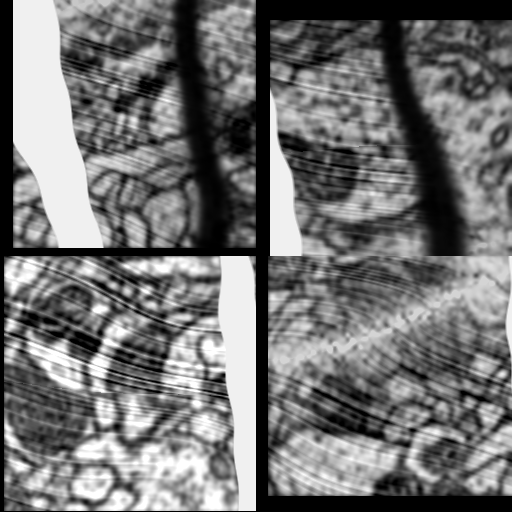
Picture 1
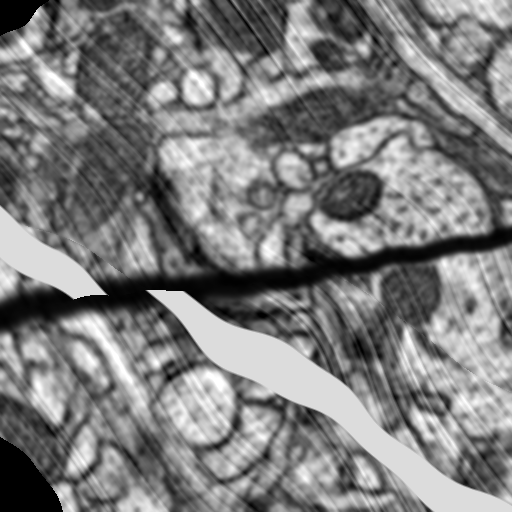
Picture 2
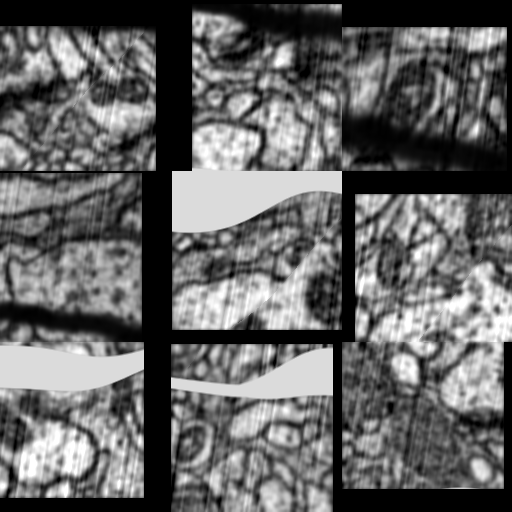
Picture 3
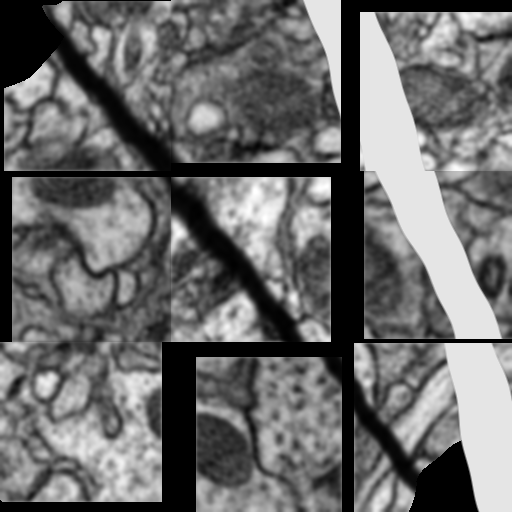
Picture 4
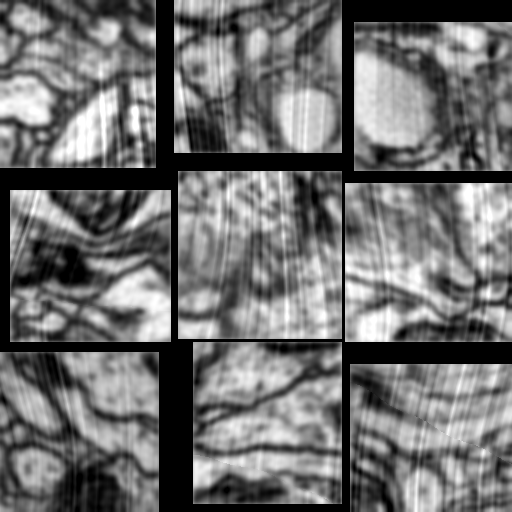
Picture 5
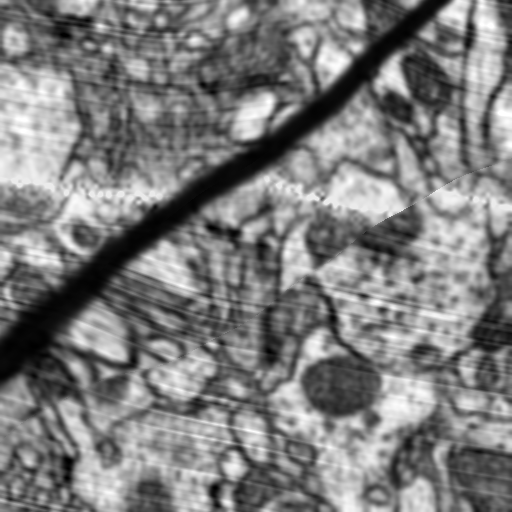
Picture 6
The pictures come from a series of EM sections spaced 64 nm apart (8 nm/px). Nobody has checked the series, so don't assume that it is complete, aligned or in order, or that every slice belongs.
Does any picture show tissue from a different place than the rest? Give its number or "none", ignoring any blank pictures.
5

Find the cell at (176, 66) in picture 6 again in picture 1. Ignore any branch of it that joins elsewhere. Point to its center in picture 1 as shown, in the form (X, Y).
(328, 309)

